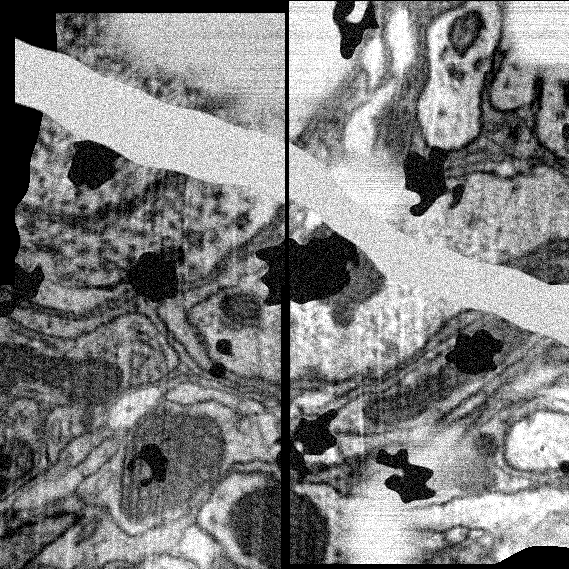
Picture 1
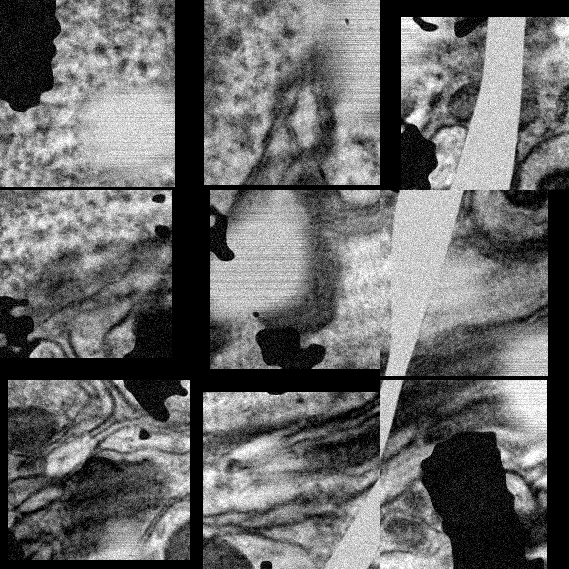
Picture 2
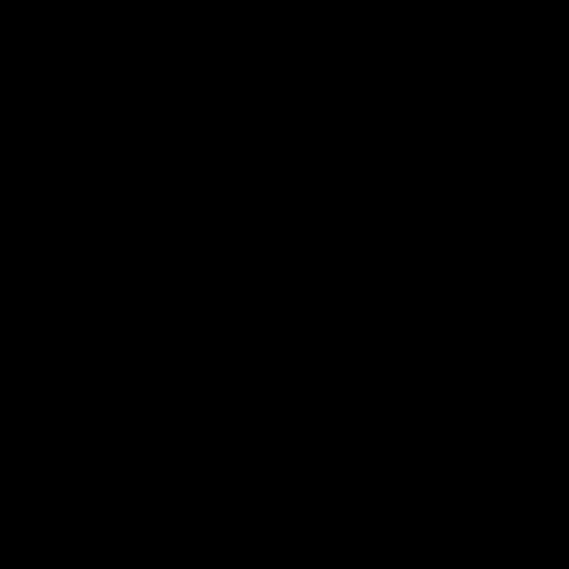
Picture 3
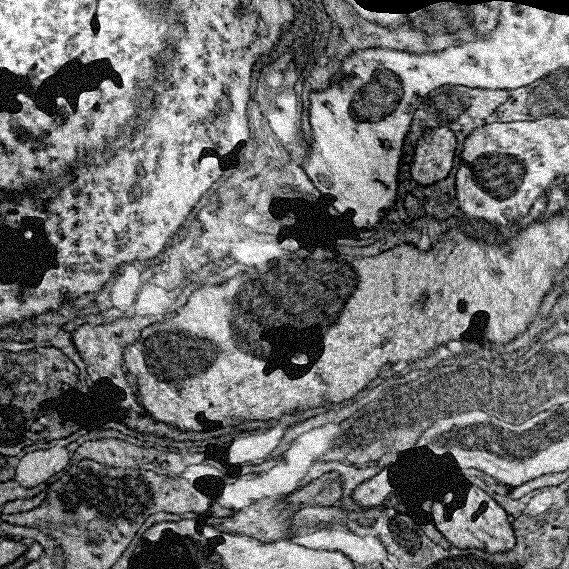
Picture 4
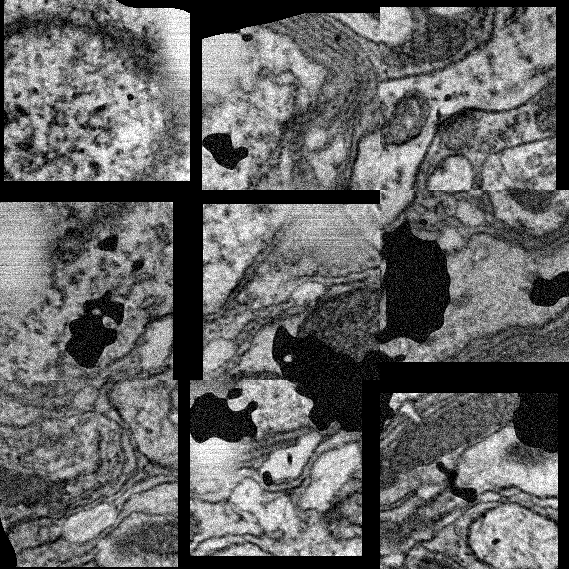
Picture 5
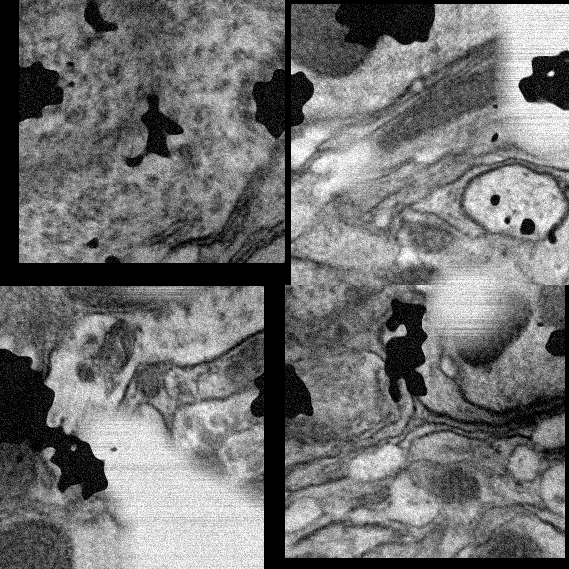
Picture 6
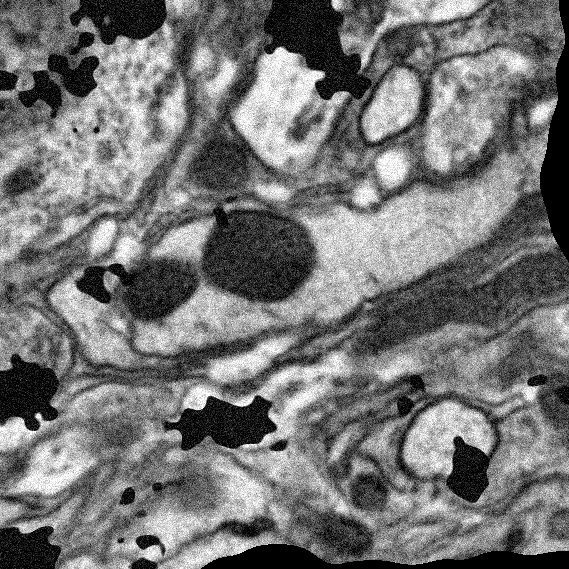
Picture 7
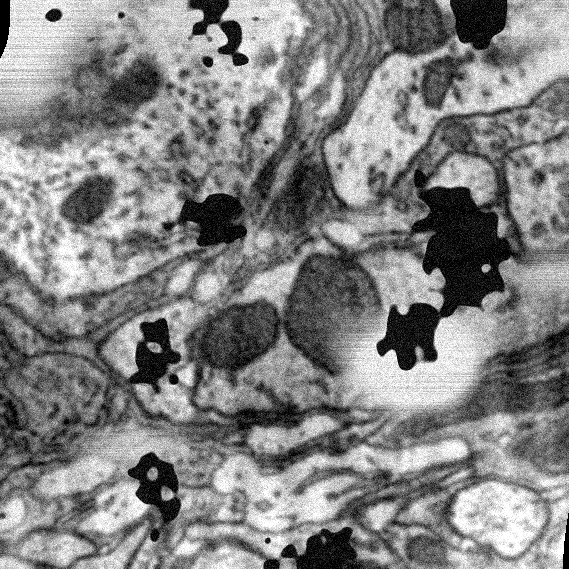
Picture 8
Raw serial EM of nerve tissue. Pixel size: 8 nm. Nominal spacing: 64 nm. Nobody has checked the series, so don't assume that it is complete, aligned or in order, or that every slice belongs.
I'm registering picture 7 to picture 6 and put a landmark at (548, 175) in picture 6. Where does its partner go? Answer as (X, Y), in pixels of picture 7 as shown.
(479, 410)

